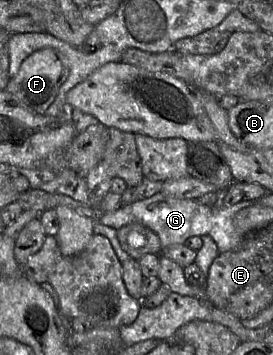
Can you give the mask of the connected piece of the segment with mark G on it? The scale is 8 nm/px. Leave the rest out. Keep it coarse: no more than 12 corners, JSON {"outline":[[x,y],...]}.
{"outline":[[157,193],[106,212],[117,231],[138,222],[162,249],[210,236],[219,254],[241,245],[233,219],[255,201],[207,206]]}

